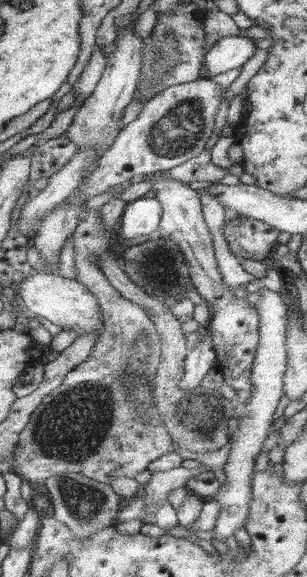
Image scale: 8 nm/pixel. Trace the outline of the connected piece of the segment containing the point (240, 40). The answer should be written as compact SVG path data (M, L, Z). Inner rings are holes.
M242 34L217 41L206 53L205 66L208 69L208 77L241 68L246 61L254 57L256 51L258 51L256 39Z

